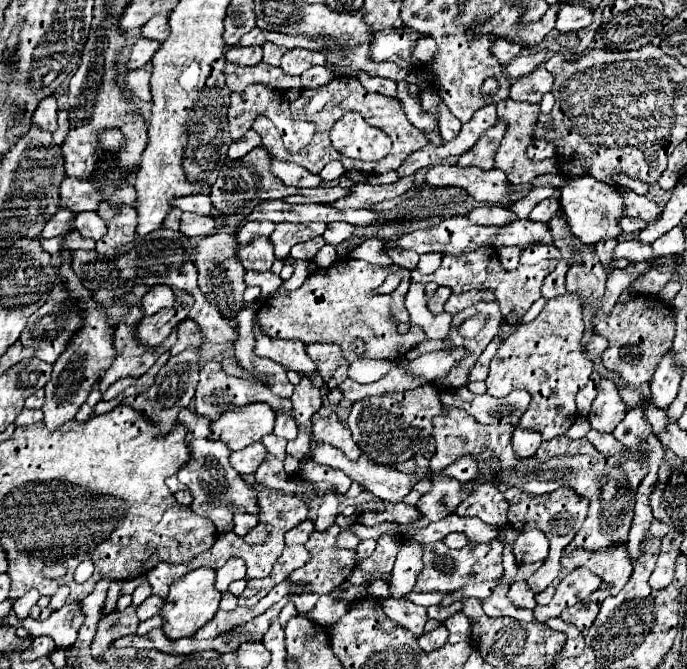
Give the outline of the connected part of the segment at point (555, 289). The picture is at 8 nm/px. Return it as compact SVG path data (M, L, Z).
M559 261L559 265L555 267L555 271L551 275L547 275L547 279L543 281L543 297L545 299L553 299L565 293L565 275L567 275L567 261Z

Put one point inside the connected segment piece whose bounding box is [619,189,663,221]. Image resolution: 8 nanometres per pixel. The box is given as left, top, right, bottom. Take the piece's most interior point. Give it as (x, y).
(635, 206)

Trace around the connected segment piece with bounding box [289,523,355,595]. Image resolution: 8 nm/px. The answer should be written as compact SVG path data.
M333 523L327 531L313 531L305 549L311 553L311 559L305 567L289 575L292 582L304 582L313 588L317 595L329 593L355 569L355 549L337 549L335 539L339 535L339 525Z

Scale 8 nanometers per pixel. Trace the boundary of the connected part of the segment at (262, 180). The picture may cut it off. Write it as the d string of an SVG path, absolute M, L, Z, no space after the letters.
M257 147L255 151L247 153L243 159L225 163L209 195L215 207L215 217L227 217L227 219L241 217L243 219L263 201L275 201L275 199L285 199L289 195L295 195L297 189L283 187L283 183L279 183L275 175L271 175L269 167L271 167L271 161L269 161L269 153L265 147Z

